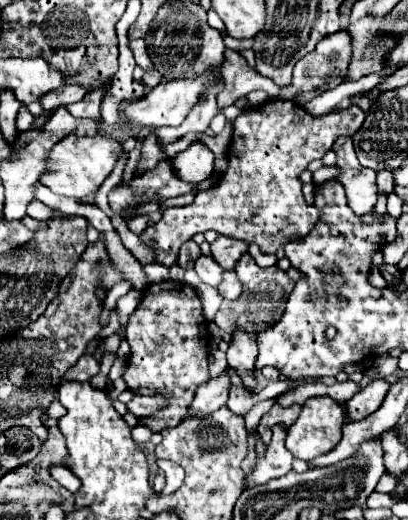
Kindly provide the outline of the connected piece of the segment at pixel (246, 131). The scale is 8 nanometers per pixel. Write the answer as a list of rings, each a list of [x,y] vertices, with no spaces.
[[[273,99],[265,103],[261,109],[245,109],[233,123],[235,131],[233,131],[233,139],[227,151],[229,167],[221,175],[221,179],[213,187],[199,191],[191,205],[165,209],[161,219],[153,227],[147,227],[141,233],[141,241],[153,249],[155,263],[161,263],[165,267],[171,267],[177,261],[179,247],[185,241],[189,241],[195,233],[205,233],[209,229],[225,237],[231,237],[231,239],[255,243],[263,255],[277,253],[277,249],[283,245],[287,237],[305,237],[317,223],[317,207],[305,203],[303,193],[301,193],[299,173],[307,169],[307,165],[313,159],[323,159],[323,155],[335,143],[337,135],[355,135],[363,119],[365,119],[365,113],[355,105],[339,113],[311,117],[303,107],[299,107],[293,101],[285,101],[285,99]]]

